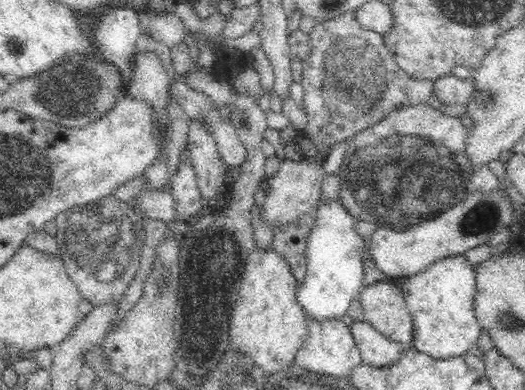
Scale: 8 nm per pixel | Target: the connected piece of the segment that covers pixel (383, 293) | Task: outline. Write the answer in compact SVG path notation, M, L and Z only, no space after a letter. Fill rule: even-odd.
M392 280L364 287L358 300L364 311L364 319L377 331L405 349L412 348L414 322L403 294L400 294L399 287Z

